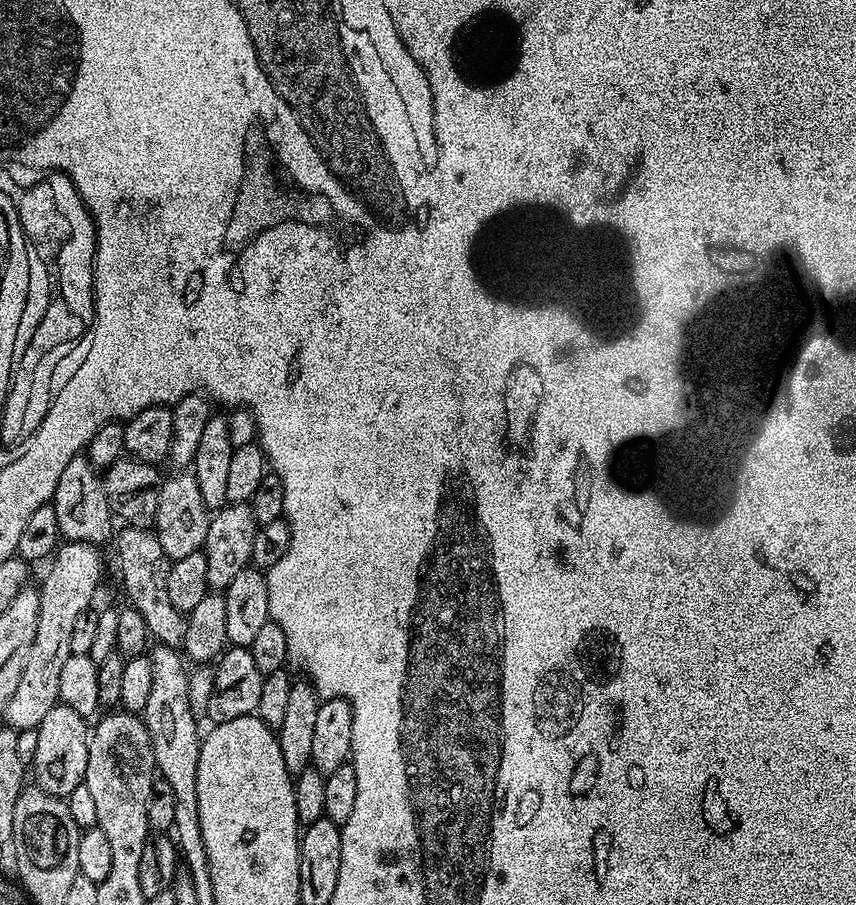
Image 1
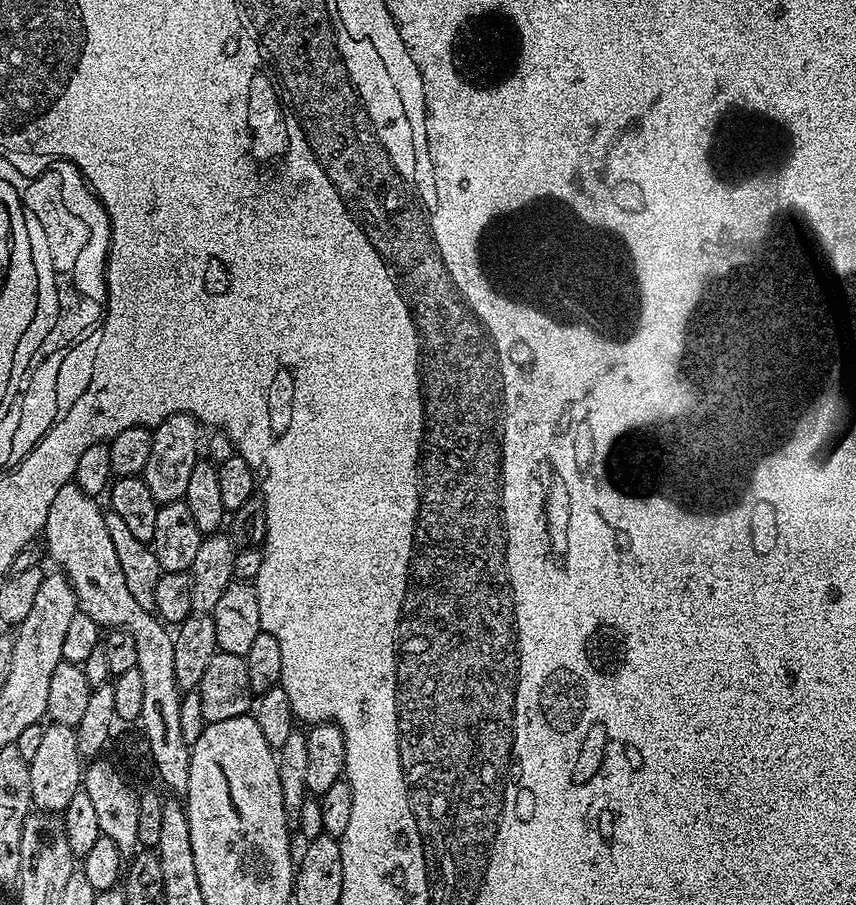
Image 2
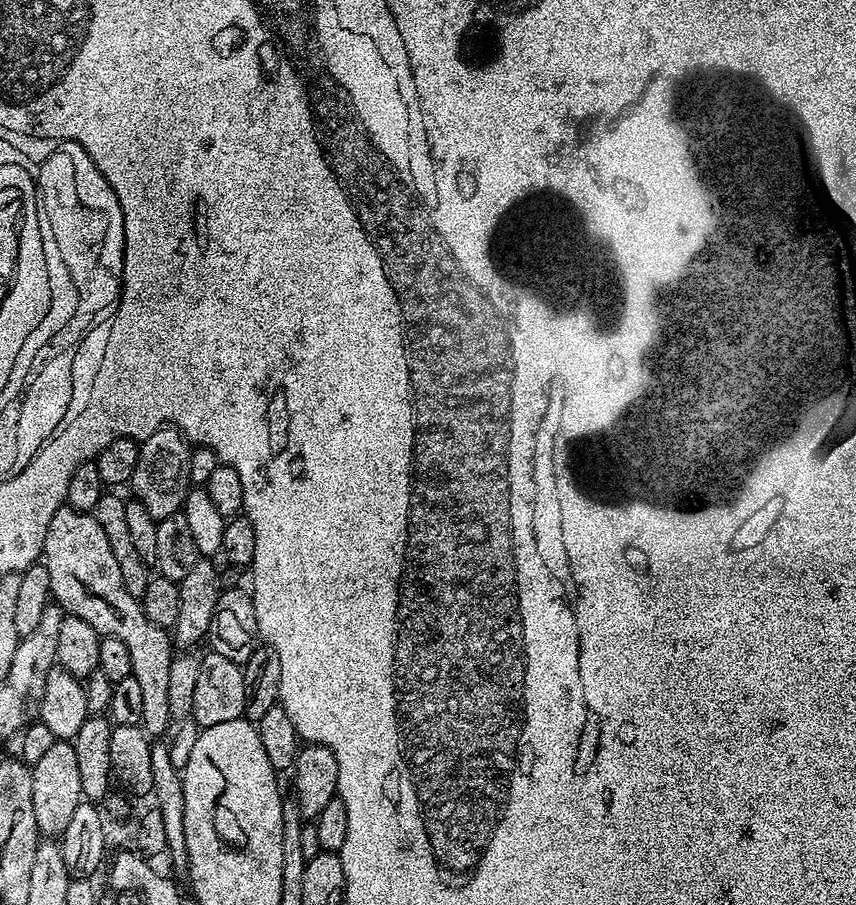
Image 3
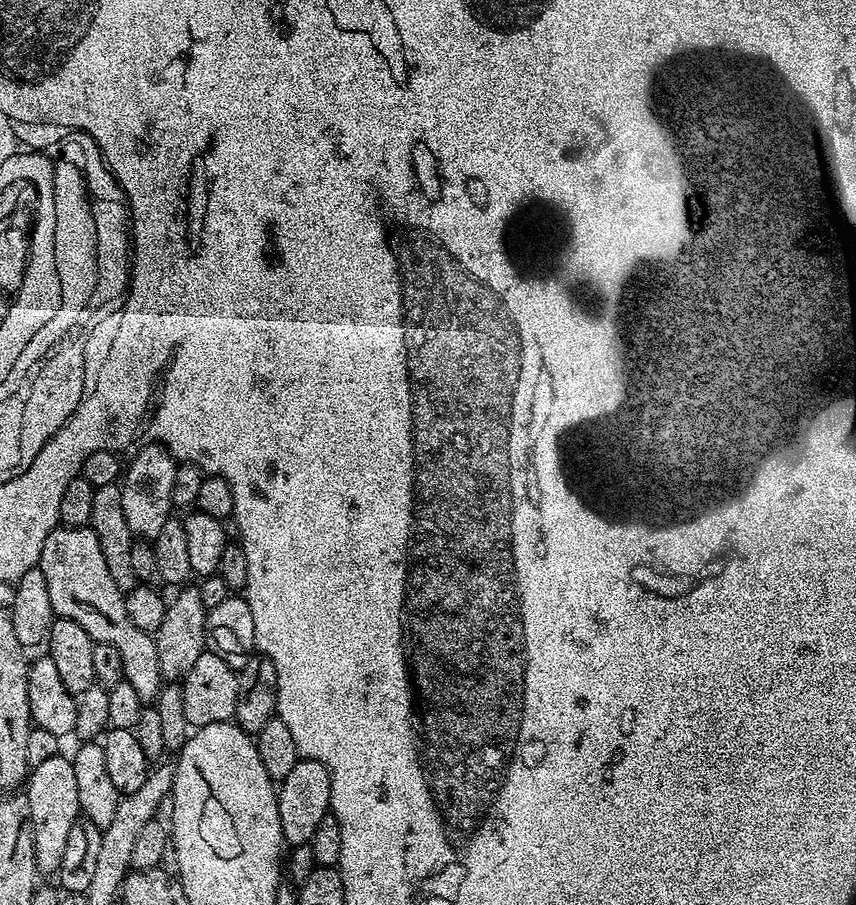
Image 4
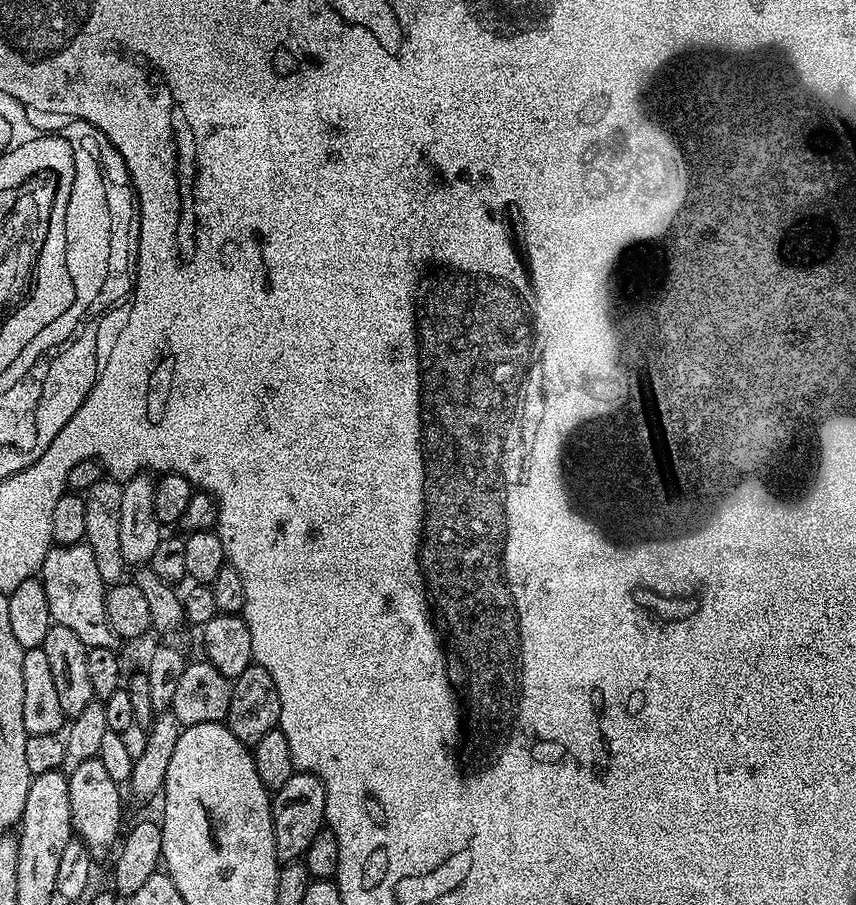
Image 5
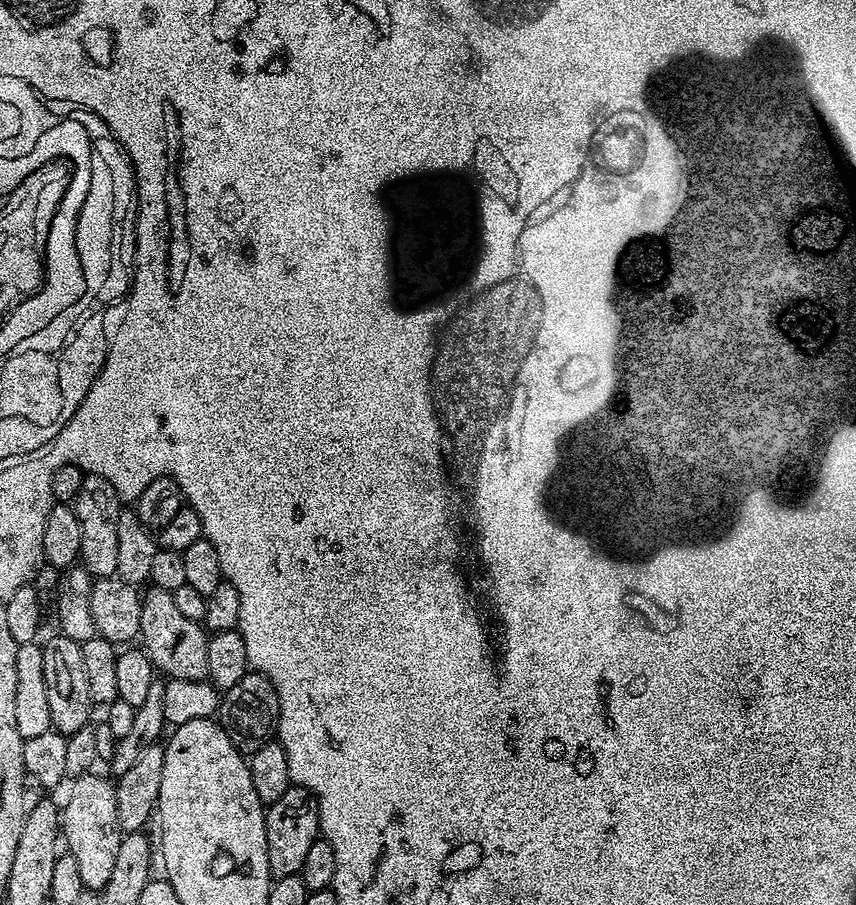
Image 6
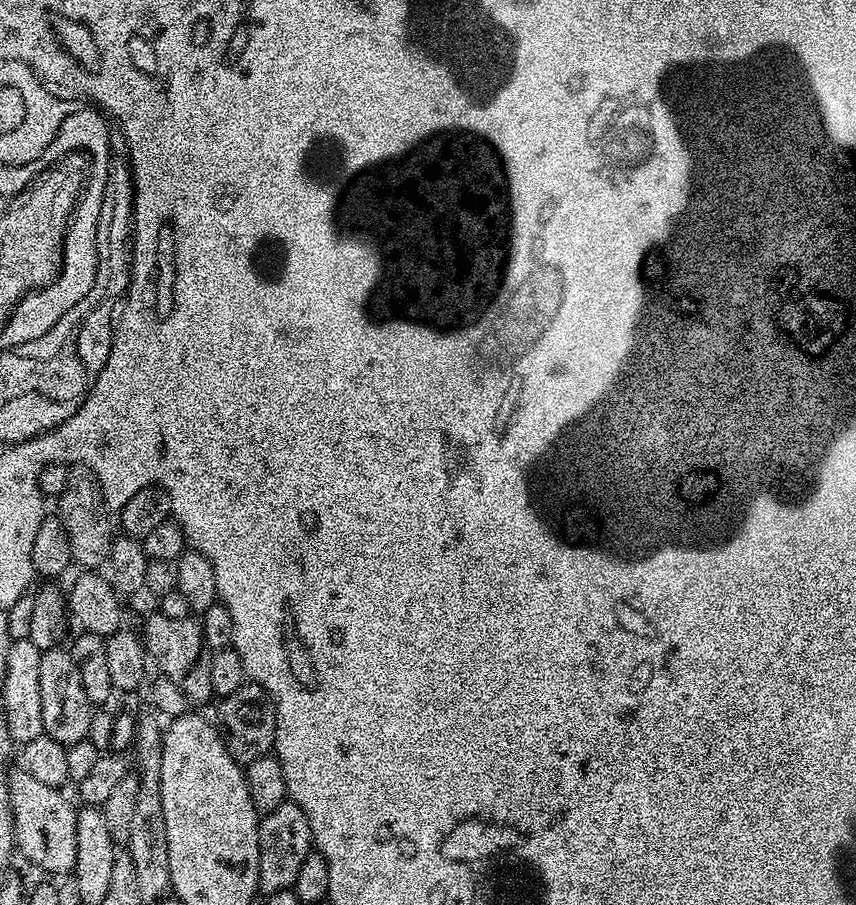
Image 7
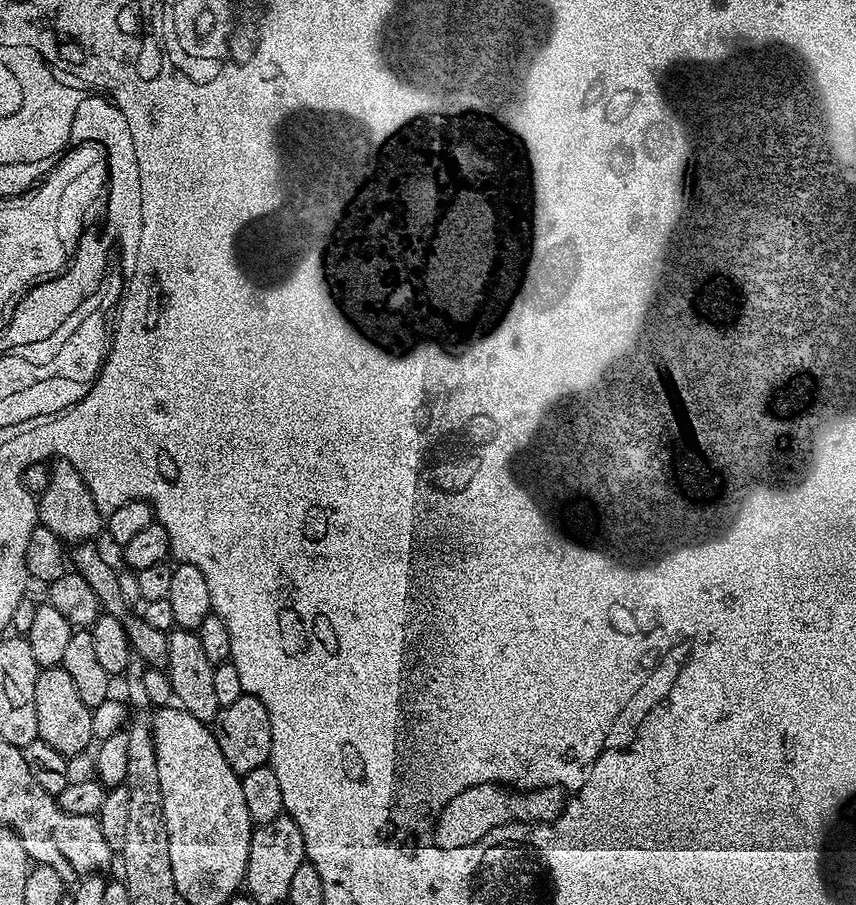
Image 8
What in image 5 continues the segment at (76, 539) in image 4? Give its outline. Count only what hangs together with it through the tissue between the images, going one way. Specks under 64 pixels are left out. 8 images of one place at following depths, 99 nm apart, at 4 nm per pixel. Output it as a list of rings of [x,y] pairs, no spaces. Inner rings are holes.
[[[86,542],[62,544],[49,548],[38,579],[44,584],[46,602],[50,602],[53,624],[67,626],[88,648],[115,649],[118,637],[112,631],[106,616],[104,593],[106,585],[98,574],[98,562],[94,562],[94,550]]]

